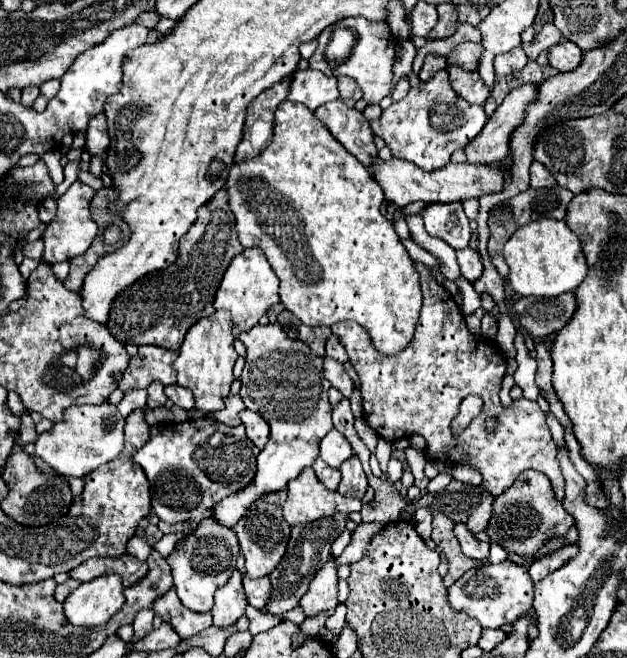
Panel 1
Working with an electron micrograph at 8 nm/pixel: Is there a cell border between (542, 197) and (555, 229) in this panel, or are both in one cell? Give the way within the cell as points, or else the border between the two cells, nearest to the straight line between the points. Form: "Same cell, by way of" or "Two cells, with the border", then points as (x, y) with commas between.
Two cells, with the border (505, 279), (509, 273), (509, 267), (503, 256), (503, 248), (507, 240), (521, 226), (525, 226), (529, 222), (542, 220), (543, 218), (564, 220)

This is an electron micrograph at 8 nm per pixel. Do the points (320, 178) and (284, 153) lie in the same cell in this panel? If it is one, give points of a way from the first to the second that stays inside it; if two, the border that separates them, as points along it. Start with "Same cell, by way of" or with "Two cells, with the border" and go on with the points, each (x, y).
Same cell, by way of (295, 172)

